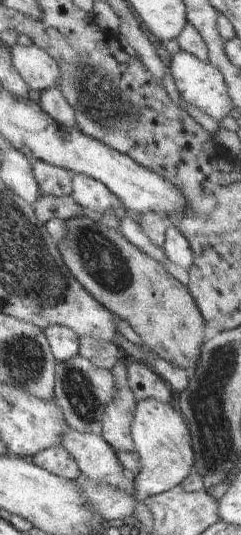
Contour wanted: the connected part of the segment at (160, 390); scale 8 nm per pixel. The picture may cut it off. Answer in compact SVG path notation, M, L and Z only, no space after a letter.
M144 361L130 362L126 366L127 382L130 391L133 391L136 402L150 398L165 404L172 401L172 393L168 383Z

